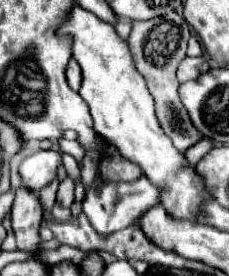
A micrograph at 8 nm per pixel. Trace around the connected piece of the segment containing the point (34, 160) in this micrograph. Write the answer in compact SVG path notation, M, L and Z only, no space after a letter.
M36 150L28 158L24 158L20 166L22 186L38 192L56 178L60 166L62 166L62 154L58 150Z

